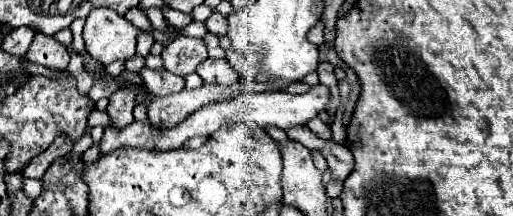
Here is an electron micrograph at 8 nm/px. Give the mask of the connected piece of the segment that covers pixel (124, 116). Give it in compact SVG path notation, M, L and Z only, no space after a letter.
M131 85L129 89L117 89L109 97L107 113L113 119L113 127L125 127L129 121L133 121L133 107L135 107L135 91L137 85Z

